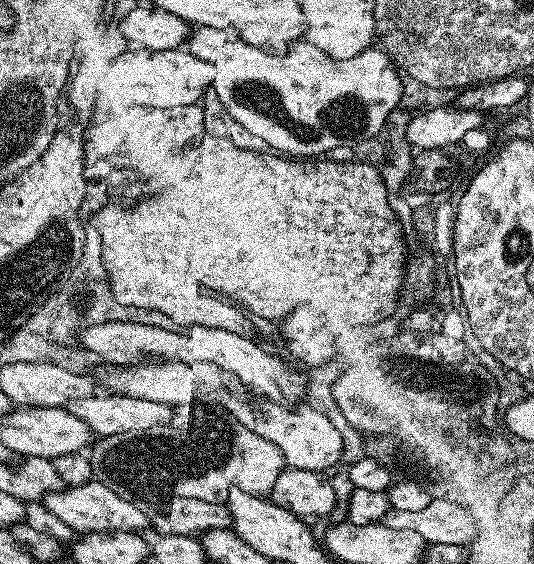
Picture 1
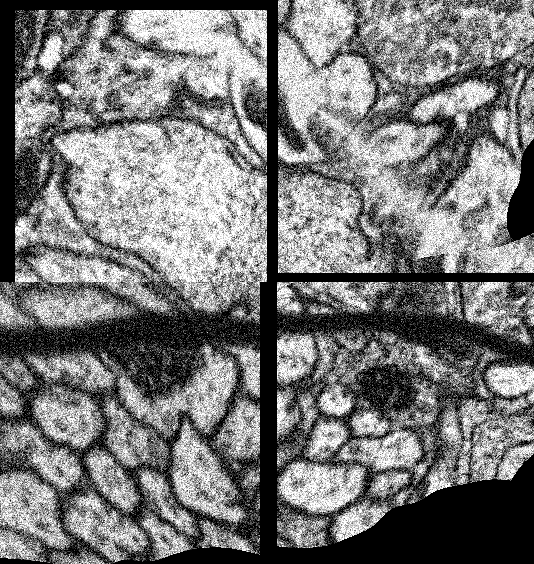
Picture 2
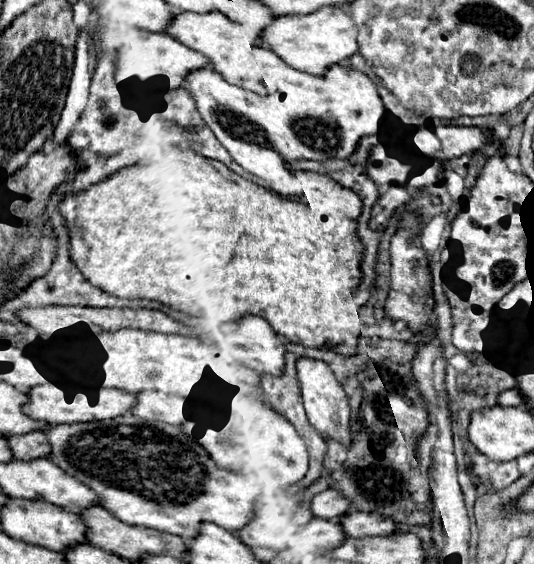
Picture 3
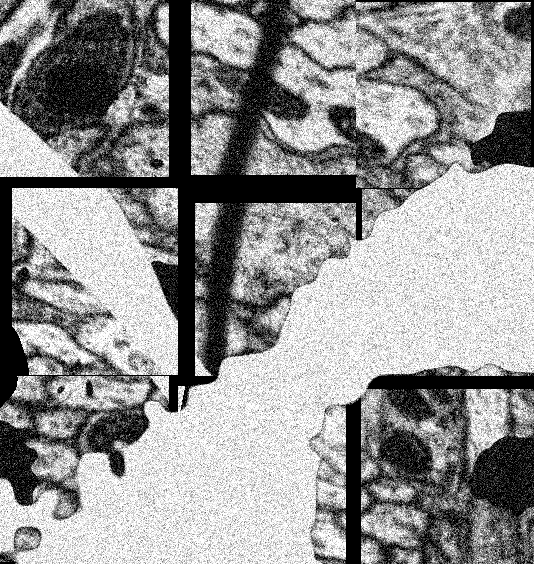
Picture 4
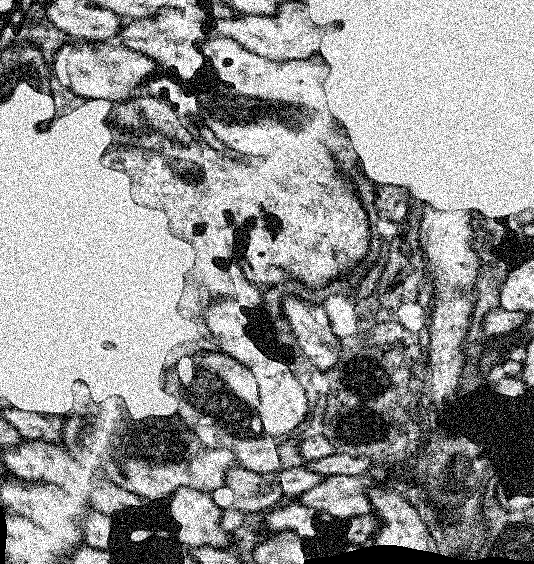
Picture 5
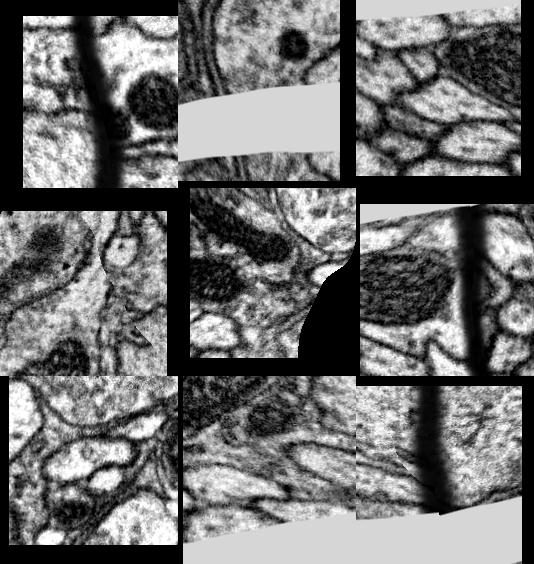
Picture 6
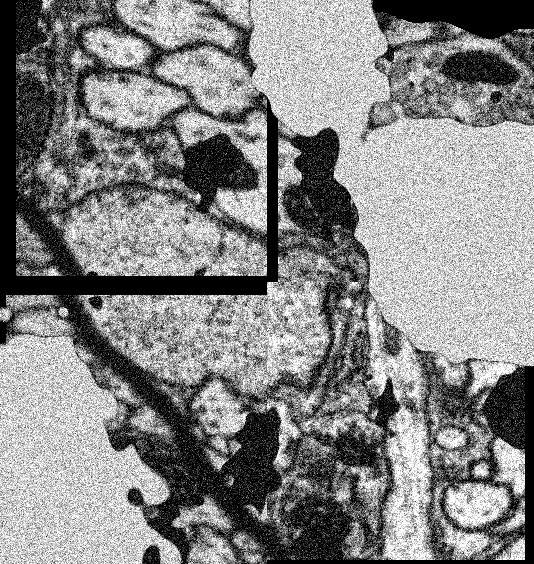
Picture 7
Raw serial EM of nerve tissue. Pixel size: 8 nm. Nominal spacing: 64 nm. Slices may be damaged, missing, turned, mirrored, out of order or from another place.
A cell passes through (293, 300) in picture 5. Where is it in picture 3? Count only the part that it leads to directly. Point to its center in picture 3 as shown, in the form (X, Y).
(325, 406)

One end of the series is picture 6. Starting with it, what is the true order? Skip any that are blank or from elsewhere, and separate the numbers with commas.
6, 1, 2, 3, 7, 4, 5

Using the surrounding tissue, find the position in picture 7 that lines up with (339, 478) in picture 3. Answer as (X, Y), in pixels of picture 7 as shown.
(292, 520)

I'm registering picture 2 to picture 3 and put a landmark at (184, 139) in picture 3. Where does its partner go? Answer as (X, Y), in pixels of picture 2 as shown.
(203, 108)

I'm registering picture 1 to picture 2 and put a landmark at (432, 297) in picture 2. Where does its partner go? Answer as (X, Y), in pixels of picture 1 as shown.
(430, 277)

